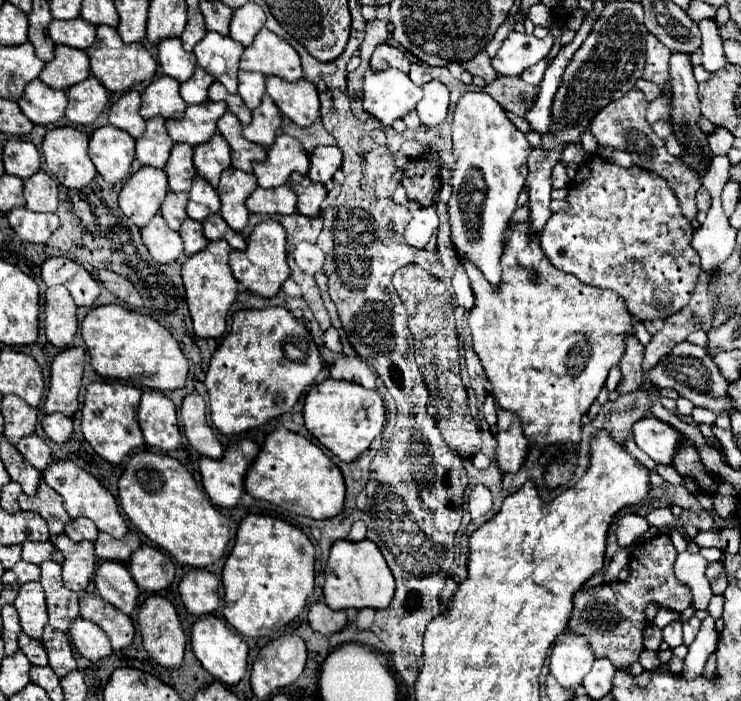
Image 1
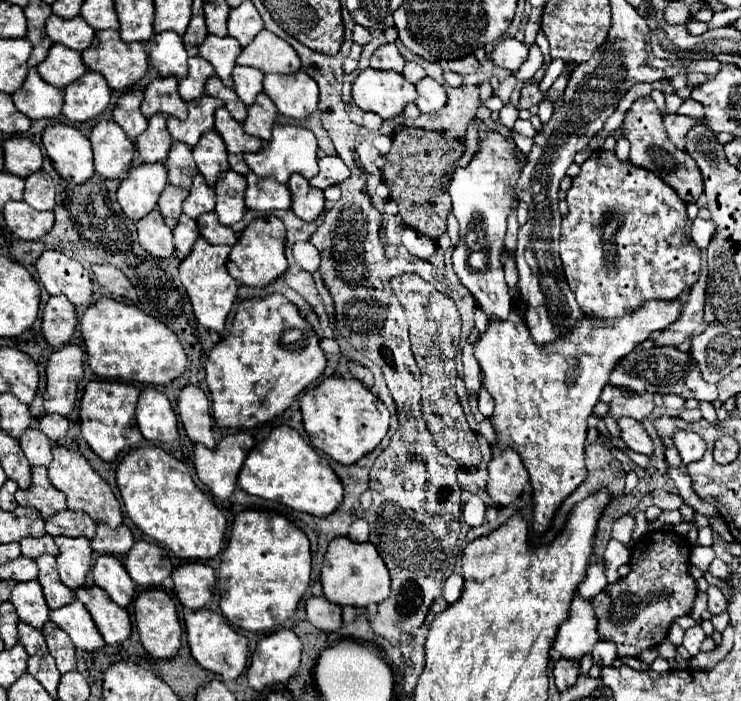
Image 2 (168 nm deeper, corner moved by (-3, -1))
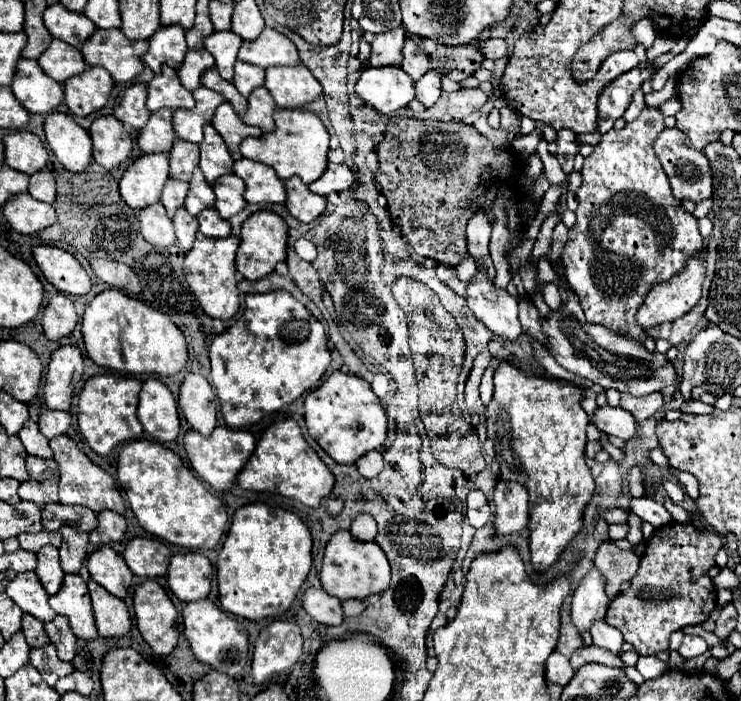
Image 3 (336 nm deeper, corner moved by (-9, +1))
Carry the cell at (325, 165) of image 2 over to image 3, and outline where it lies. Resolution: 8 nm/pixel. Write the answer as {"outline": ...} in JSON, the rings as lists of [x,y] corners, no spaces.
{"outline":[[[329,163],[325,175],[321,179],[317,179],[315,183],[309,185],[309,189],[317,195],[329,195],[329,193],[341,193],[341,191],[347,191],[355,181],[355,175],[353,171],[341,163],[341,165],[335,165],[335,163]]]}

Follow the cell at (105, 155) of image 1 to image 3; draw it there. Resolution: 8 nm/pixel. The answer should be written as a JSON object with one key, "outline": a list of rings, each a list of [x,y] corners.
{"outline":[[[113,115],[97,117],[89,127],[89,135],[93,141],[93,159],[105,169],[117,167],[131,153],[131,135]]]}

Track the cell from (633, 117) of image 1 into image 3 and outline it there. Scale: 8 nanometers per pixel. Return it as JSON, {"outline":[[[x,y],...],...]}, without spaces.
{"outline":[[[663,129],[663,133],[659,133],[655,141],[655,153],[671,181],[675,199],[679,201],[689,199],[693,203],[699,203],[713,195],[713,175],[711,175],[707,157],[703,155],[703,151],[697,151],[695,147],[691,147],[691,143],[687,143],[687,137],[679,129]]]}

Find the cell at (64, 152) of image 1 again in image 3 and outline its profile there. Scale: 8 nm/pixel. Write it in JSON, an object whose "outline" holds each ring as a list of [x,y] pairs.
{"outline":[[[49,113],[45,119],[45,137],[57,159],[65,169],[81,173],[91,163],[91,139],[89,133],[77,125],[67,113]]]}

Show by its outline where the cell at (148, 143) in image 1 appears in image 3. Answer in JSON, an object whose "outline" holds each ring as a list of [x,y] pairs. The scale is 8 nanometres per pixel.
{"outline":[[[167,107],[151,113],[151,119],[139,131],[137,137],[137,143],[143,153],[169,153],[175,139],[175,131],[171,127],[171,115],[173,109]]]}

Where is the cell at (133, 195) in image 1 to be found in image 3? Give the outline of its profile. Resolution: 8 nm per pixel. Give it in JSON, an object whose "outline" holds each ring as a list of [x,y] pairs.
{"outline":[[[141,155],[123,173],[119,193],[133,209],[145,209],[161,199],[161,189],[169,177],[167,155]]]}

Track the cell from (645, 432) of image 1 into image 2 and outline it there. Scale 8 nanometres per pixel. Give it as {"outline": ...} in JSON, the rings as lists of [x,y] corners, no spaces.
{"outline":[[[623,417],[617,421],[617,425],[621,427],[621,437],[629,449],[645,453],[645,455],[653,455],[653,439],[647,435],[641,421]]]}

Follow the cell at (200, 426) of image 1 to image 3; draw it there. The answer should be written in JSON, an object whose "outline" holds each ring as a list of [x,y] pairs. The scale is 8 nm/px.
{"outline":[[[187,373],[181,383],[177,401],[191,429],[209,437],[217,417],[217,407],[215,407],[217,395],[215,389],[207,383],[207,379],[203,375]]]}

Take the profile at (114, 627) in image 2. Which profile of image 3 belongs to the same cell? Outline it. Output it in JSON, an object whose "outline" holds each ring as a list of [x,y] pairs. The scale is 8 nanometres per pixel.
{"outline":[[[89,581],[89,595],[93,603],[93,615],[97,633],[101,637],[121,637],[131,629],[131,615],[123,599],[115,599],[109,591],[103,591],[99,583]]]}

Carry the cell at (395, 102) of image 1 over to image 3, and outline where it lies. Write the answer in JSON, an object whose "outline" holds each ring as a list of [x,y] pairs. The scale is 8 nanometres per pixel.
{"outline":[[[367,67],[355,85],[357,95],[383,115],[391,115],[415,99],[413,79],[401,67]]]}

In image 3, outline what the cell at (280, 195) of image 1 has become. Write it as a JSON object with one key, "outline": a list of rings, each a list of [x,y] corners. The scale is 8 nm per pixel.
{"outline":[[[239,159],[233,163],[233,173],[245,181],[243,197],[247,203],[285,203],[285,185],[277,179],[271,167],[249,159]]]}

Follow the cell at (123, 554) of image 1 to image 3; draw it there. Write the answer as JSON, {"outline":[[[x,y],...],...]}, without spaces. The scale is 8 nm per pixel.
{"outline":[[[101,511],[101,513],[97,513],[97,527],[95,527],[95,531],[91,531],[89,541],[95,547],[107,545],[111,541],[121,541],[125,531],[127,531],[127,525],[125,525],[123,515],[115,513],[115,511]]]}

